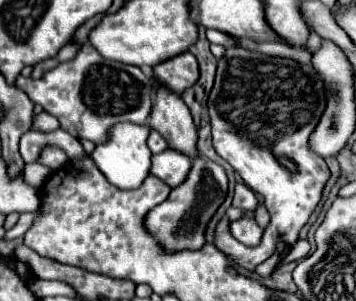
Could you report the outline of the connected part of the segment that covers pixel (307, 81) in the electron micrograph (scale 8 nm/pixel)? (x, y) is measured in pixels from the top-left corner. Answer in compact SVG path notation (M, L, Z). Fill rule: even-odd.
M241 46L227 48L219 60L215 84L209 94L213 146L241 174L245 184L263 198L271 216L263 230L263 242L253 248L233 238L226 216L219 221L214 244L235 264L255 270L257 264L273 256L277 242L285 242L291 248L297 242L299 230L319 204L329 170L325 160L311 150L309 136L319 124L325 106L323 78L311 64L267 56Z

